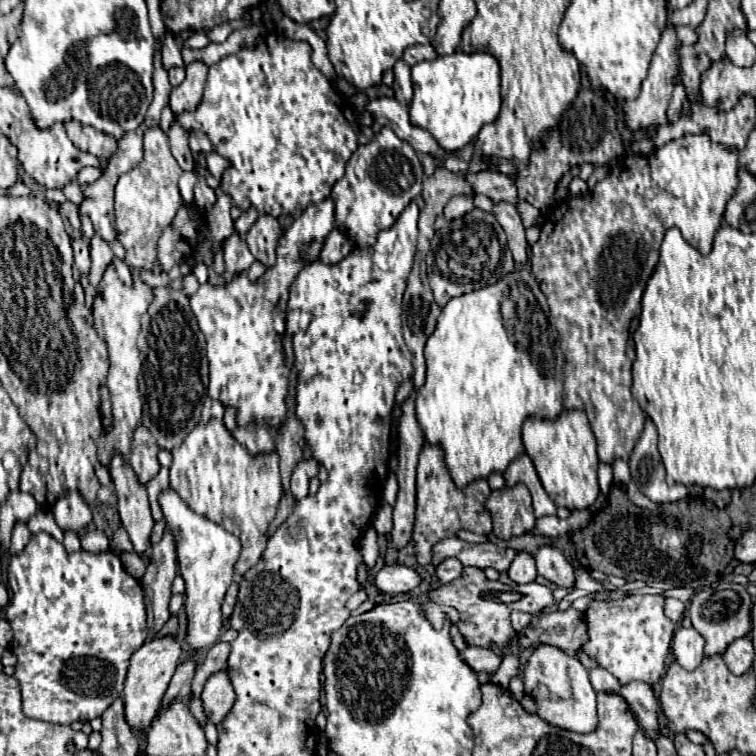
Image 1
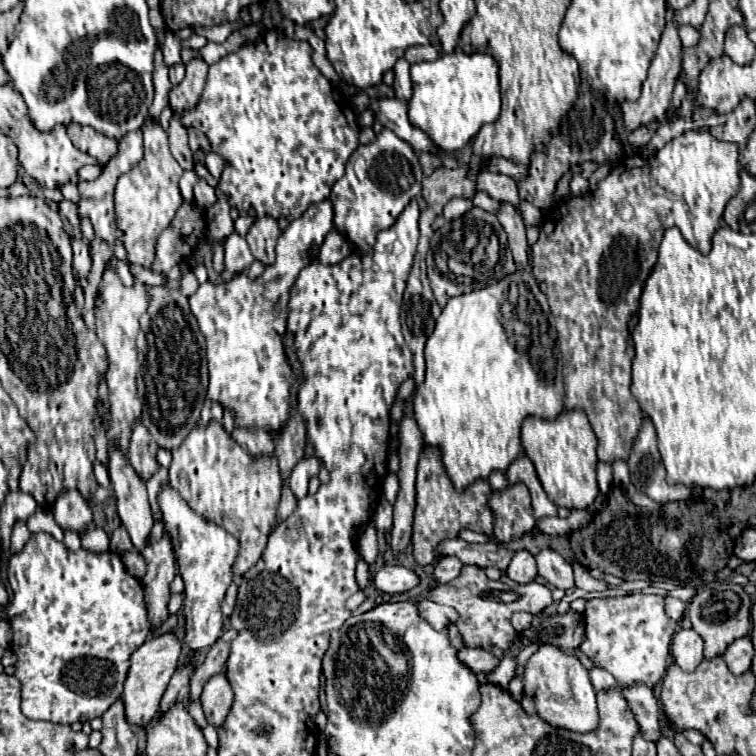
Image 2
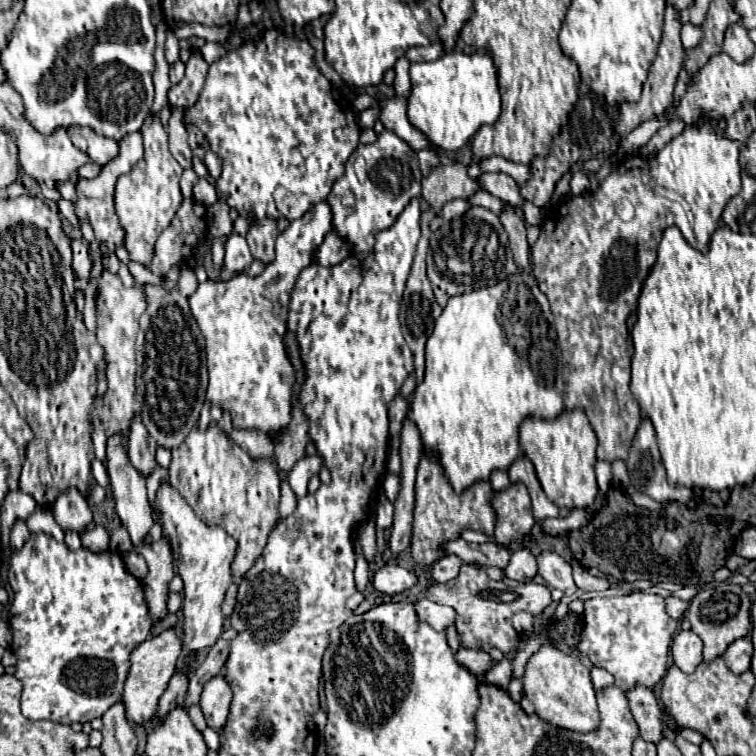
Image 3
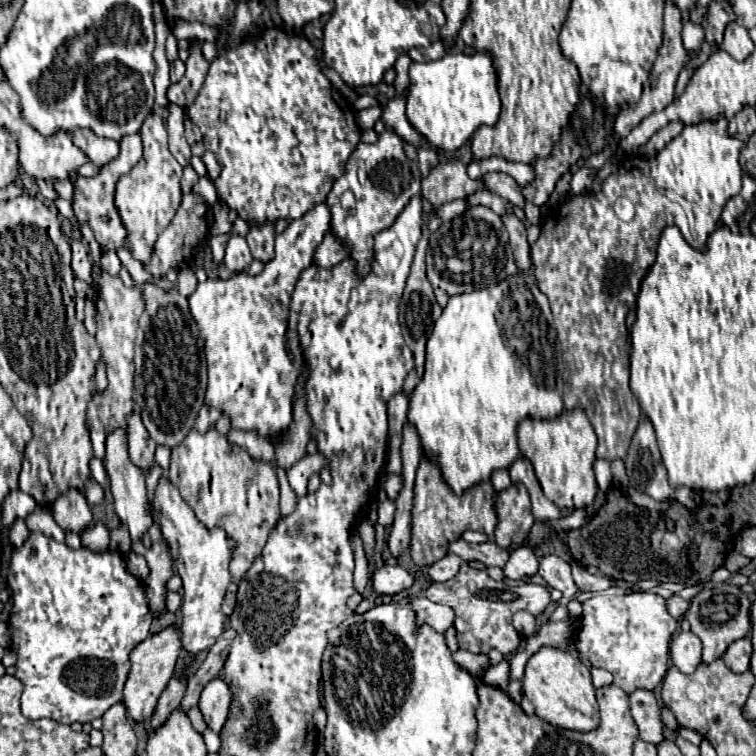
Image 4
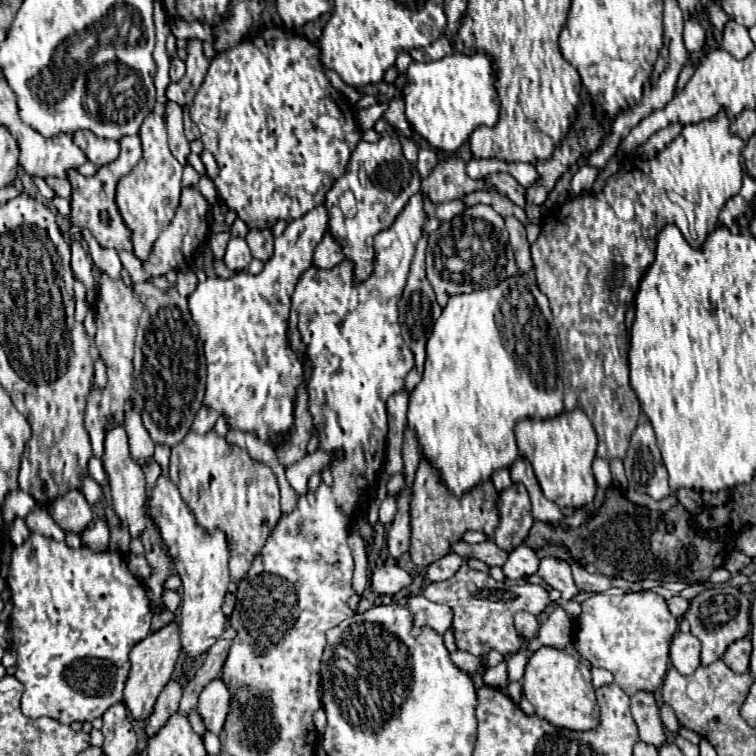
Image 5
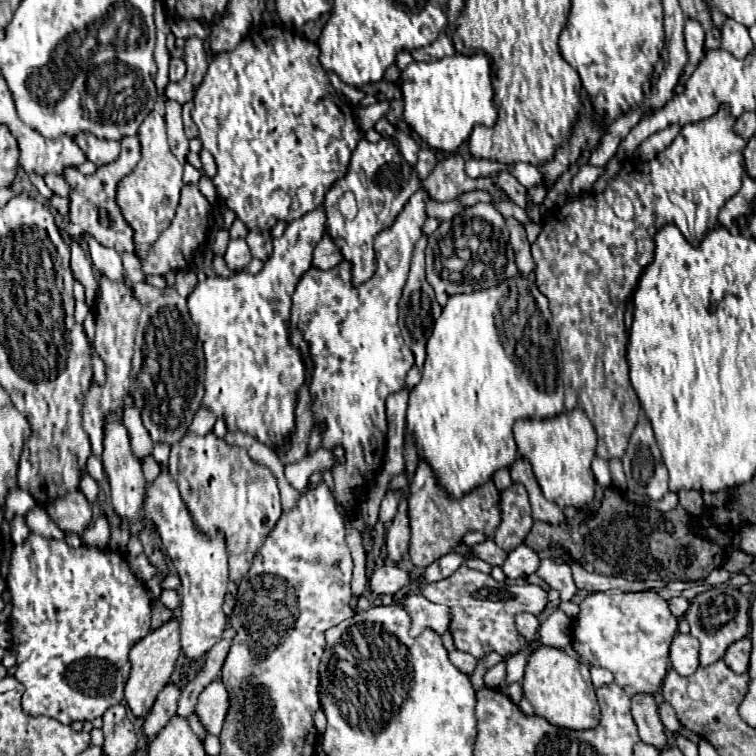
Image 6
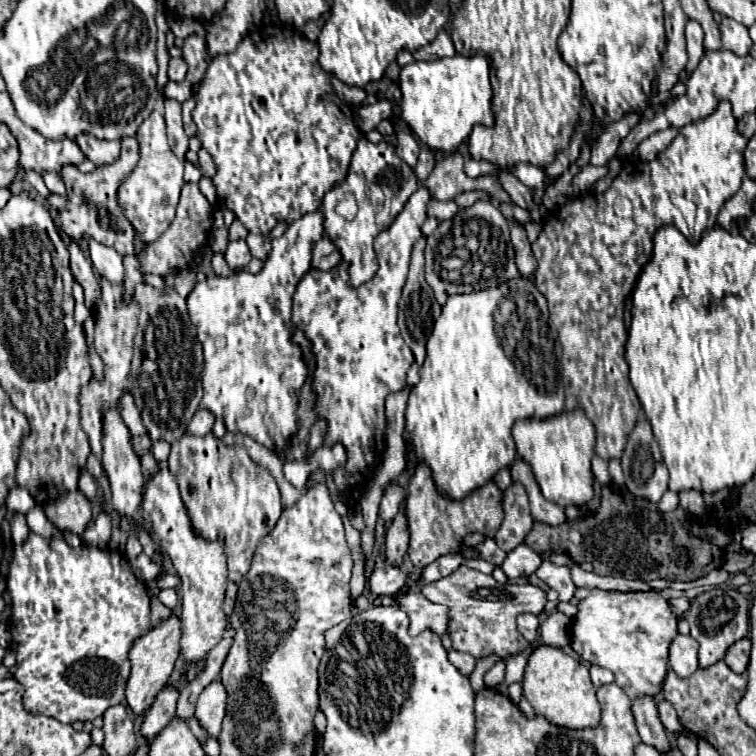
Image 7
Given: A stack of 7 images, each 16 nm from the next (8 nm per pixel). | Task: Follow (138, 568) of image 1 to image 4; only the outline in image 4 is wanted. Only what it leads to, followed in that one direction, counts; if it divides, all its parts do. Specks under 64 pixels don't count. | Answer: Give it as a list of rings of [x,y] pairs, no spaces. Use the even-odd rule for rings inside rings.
[[[129,552],[126,556],[126,566],[130,574],[134,574],[138,580],[144,580],[144,576],[148,576],[148,564],[140,554]]]

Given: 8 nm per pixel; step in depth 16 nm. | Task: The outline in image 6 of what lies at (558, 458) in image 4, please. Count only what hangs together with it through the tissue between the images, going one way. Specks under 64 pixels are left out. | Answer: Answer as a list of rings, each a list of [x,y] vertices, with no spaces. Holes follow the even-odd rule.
[[[574,408],[548,420],[518,420],[514,428],[518,454],[532,464],[536,480],[544,496],[556,502],[560,508],[574,506],[582,508],[594,500],[596,480],[592,474],[592,458],[596,450],[596,432],[584,410]]]

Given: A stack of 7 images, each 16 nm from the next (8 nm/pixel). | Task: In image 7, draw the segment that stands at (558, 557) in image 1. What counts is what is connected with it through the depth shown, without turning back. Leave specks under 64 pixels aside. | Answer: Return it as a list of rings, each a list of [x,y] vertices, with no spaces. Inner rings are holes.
[[[542,560],[540,568],[536,570],[536,576],[540,580],[544,580],[552,590],[556,590],[560,594],[562,602],[568,602],[576,592],[576,586],[572,582],[568,566],[558,566],[550,560]]]

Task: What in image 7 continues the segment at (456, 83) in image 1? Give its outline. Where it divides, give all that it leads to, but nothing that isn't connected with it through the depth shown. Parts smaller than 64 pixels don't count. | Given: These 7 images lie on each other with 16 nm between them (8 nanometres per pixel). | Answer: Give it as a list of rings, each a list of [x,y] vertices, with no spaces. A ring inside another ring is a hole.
[[[452,56],[430,62],[412,62],[400,72],[402,118],[420,142],[432,150],[452,152],[472,132],[476,124],[492,126],[496,114],[492,108],[490,62],[486,56]]]

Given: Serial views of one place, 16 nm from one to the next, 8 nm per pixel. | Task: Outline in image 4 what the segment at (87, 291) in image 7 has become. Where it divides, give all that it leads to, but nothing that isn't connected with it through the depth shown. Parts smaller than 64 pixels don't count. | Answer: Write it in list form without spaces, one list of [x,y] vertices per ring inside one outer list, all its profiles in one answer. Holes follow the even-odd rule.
[[[72,240],[72,270],[76,278],[92,282],[92,258],[82,240]]]

